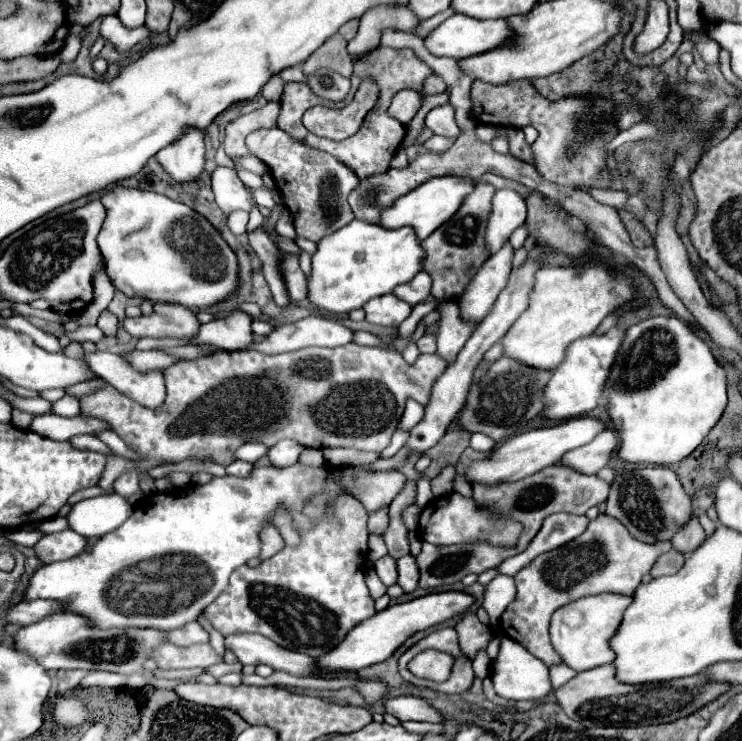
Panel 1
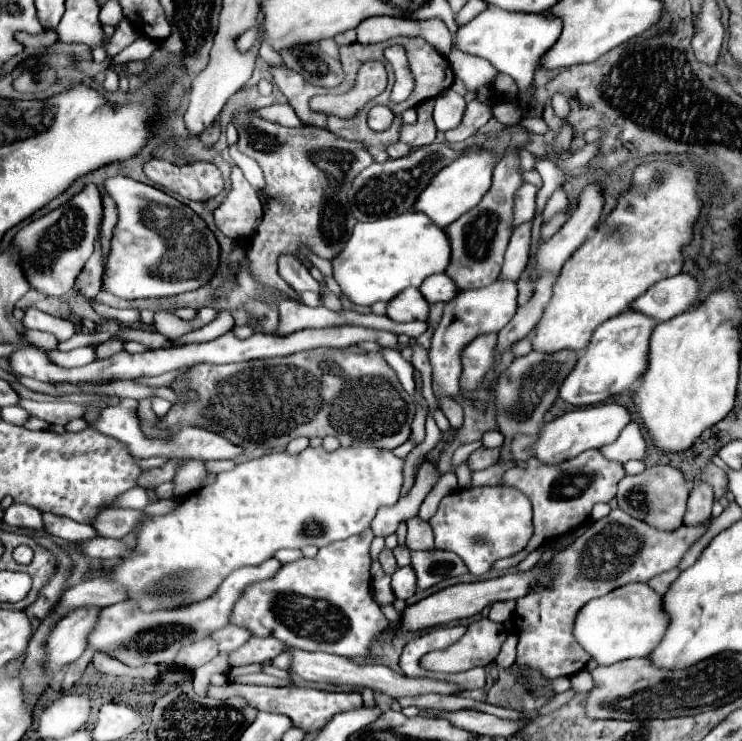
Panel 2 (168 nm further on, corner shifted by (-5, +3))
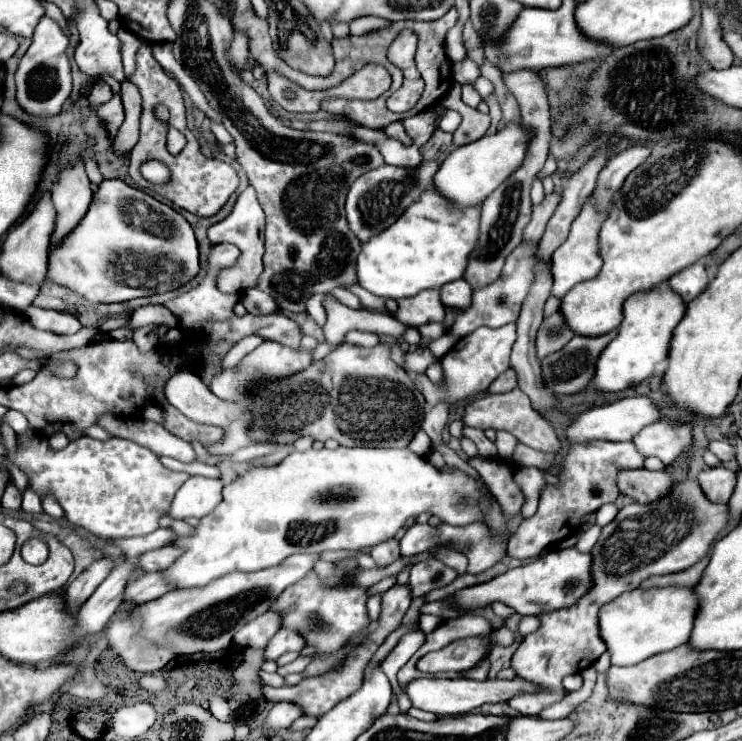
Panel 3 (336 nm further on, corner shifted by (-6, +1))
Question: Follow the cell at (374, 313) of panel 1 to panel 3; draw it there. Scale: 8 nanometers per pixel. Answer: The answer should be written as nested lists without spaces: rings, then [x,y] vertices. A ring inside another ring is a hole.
[[[438,289],[422,291],[410,299],[400,299],[394,319],[406,323],[408,327],[420,327],[426,323],[444,319],[444,305],[440,303]]]

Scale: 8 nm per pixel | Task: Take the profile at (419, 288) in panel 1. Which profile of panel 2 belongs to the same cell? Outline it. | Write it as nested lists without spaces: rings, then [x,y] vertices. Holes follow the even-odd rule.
[[[437,275],[437,277],[429,277],[429,281],[425,281],[425,285],[421,285],[421,293],[429,303],[437,303],[437,301],[451,301],[459,289],[453,281],[449,281],[447,275]]]

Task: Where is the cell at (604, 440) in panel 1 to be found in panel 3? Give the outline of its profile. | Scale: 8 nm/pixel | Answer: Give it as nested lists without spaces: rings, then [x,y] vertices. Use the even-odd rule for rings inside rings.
[[[658,421],[634,435],[632,443],[640,455],[658,457],[664,465],[670,465],[690,443],[690,429],[690,425],[678,425],[676,421]]]

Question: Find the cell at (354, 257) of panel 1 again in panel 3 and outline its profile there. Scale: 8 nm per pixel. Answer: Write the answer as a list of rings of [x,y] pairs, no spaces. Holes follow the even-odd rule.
[[[430,185],[420,201],[408,207],[392,227],[362,243],[362,251],[356,259],[358,285],[384,299],[402,299],[462,279],[466,259],[476,247],[478,221],[480,207],[450,211],[446,201]]]

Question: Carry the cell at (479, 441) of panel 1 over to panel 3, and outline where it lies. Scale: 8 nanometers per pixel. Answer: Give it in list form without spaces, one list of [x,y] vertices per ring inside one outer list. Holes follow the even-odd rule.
[[[498,431],[496,433],[496,449],[498,449],[498,455],[502,457],[502,459],[506,459],[506,457],[510,457],[512,455],[512,449],[516,447],[516,443],[518,443],[518,439],[512,435],[512,433],[508,433],[508,431]]]

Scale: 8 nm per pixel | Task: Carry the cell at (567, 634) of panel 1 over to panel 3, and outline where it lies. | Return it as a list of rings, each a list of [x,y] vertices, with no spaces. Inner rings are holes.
[[[638,587],[602,605],[602,609],[598,611],[598,627],[602,641],[606,643],[606,649],[610,653],[612,665],[634,665],[642,659],[648,659],[650,655],[684,645],[692,631],[696,607],[696,595],[686,587]]]

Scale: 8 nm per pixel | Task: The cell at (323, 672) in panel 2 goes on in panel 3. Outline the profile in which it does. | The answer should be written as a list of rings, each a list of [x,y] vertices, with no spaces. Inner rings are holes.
[[[460,677],[460,679],[414,679],[406,685],[404,691],[410,697],[412,705],[418,709],[440,713],[440,715],[462,715],[462,713],[470,713],[472,709],[476,709],[484,703],[500,703],[500,701],[512,699],[514,695],[518,695],[522,691],[536,691],[536,687],[524,679],[470,681],[470,679]]]

